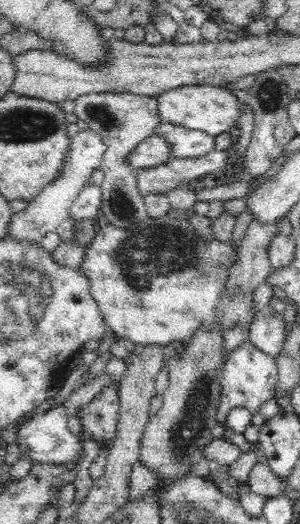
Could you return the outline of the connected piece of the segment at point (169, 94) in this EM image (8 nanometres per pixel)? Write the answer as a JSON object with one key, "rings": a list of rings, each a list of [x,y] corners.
{"rings":[[[210,85],[180,86],[174,90],[166,90],[156,96],[160,118],[164,122],[187,127],[188,130],[198,130],[212,137],[222,133],[233,134],[239,127],[241,102],[233,93],[233,87],[217,87]]]}

